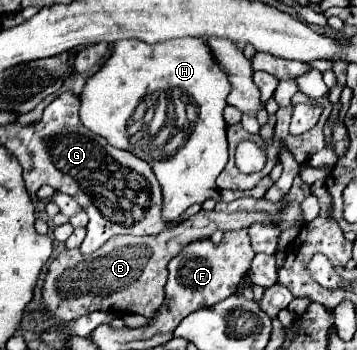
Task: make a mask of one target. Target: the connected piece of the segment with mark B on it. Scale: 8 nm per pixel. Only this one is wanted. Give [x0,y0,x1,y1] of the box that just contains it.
[43,210,269,322]

